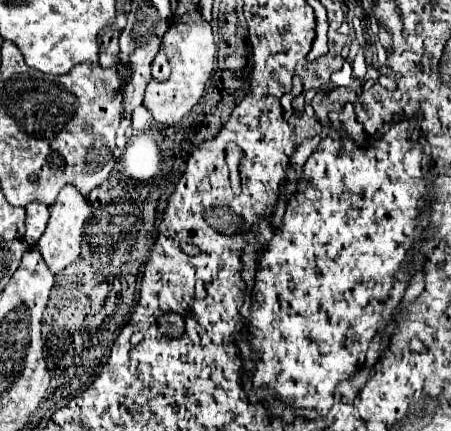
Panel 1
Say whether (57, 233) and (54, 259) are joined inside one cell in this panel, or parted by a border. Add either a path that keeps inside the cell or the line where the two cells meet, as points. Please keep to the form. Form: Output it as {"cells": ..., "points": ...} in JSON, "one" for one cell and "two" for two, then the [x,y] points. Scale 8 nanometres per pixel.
{"cells":"one","points":[[63,242]]}

